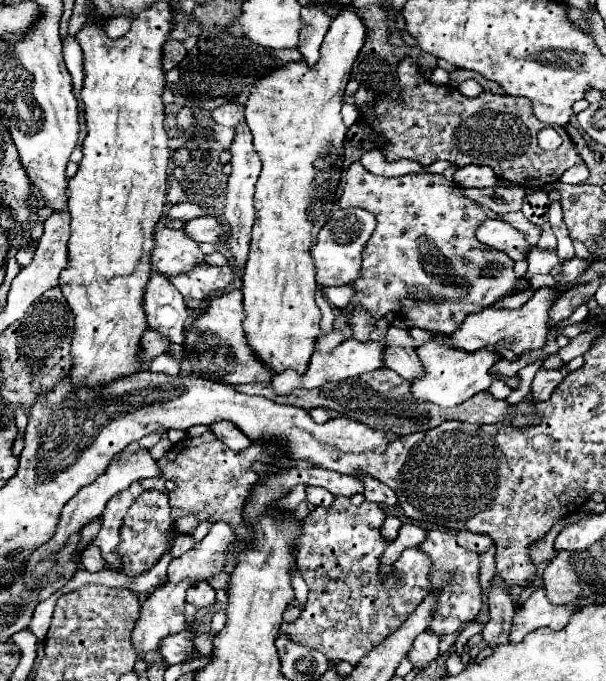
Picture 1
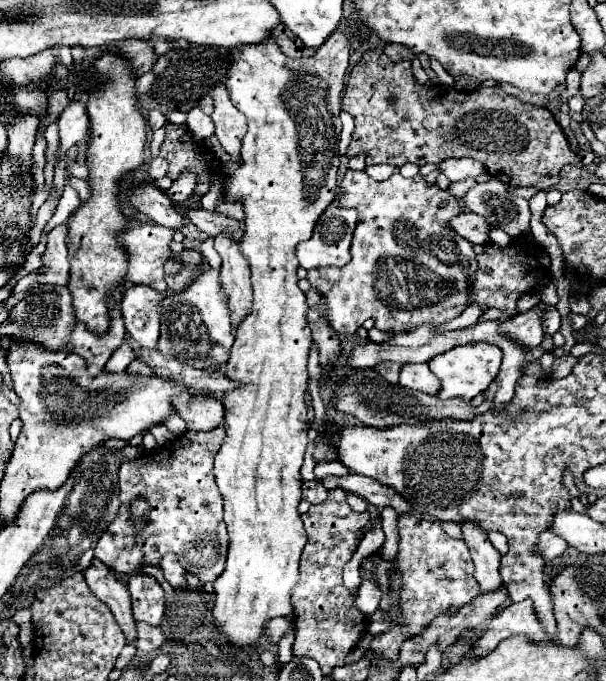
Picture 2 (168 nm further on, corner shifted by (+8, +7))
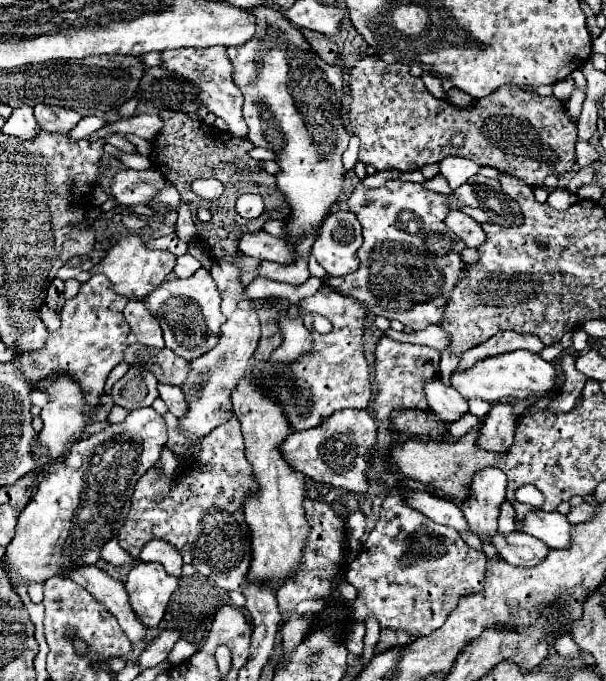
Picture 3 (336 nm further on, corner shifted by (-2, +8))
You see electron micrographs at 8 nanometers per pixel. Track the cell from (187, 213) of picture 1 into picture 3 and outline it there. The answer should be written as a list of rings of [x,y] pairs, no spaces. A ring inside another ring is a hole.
[[[264,230],[240,234],[236,244],[240,246],[244,254],[254,256],[258,260],[272,260],[272,262],[292,262],[294,260],[292,248],[282,238],[276,238]]]

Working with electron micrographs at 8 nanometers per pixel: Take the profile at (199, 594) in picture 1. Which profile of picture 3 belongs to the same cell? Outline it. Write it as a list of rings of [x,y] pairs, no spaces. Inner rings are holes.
[[[150,540],[140,552],[140,560],[160,562],[168,574],[182,578],[182,554],[164,540]]]

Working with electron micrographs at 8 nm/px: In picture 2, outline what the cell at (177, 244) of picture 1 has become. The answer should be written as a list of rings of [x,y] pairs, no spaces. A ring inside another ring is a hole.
[[[136,225],[132,229],[126,229],[122,233],[118,233],[118,243],[122,245],[122,249],[128,253],[128,271],[124,277],[122,287],[126,285],[148,285],[152,289],[156,289],[158,293],[166,293],[166,281],[164,281],[164,263],[168,257],[172,257],[170,251],[170,243],[172,243],[172,235],[174,231],[168,227],[160,227],[160,225]]]

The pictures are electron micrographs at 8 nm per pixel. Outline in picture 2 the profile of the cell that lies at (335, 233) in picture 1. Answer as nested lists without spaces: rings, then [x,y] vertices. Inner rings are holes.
[[[332,203],[332,205],[320,215],[312,239],[298,245],[296,255],[298,255],[300,265],[302,265],[304,269],[330,267],[330,265],[342,267],[342,265],[346,265],[346,263],[350,261],[350,241],[352,241],[352,233],[354,233],[356,221],[358,221],[358,213],[356,213],[356,211],[344,209],[344,207],[336,205],[336,203]]]

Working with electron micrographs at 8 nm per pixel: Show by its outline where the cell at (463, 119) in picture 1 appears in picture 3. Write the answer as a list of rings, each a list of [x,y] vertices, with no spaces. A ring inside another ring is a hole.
[[[364,56],[350,70],[350,122],[352,132],[360,138],[358,160],[364,164],[372,164],[376,170],[420,170],[426,164],[440,162],[446,156],[464,156],[474,160],[480,166],[492,166],[502,174],[512,174],[524,180],[528,186],[542,186],[546,176],[564,176],[576,164],[574,142],[576,142],[576,124],[568,120],[564,106],[554,96],[538,96],[534,92],[526,92],[522,88],[502,86],[498,92],[492,92],[486,98],[480,98],[470,108],[454,108],[446,98],[434,98],[422,78],[416,78],[408,72],[404,62],[386,64],[380,56]],[[454,132],[466,134],[464,146],[458,150],[450,146],[450,136]]]

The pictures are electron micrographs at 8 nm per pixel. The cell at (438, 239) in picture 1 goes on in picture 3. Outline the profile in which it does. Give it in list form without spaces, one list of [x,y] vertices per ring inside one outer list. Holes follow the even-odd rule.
[[[388,180],[380,188],[366,188],[362,182],[358,182],[348,198],[348,208],[362,224],[364,244],[358,248],[360,268],[346,276],[330,276],[328,286],[364,304],[370,314],[398,320],[406,328],[424,330],[432,324],[438,324],[442,320],[446,300],[450,298],[450,292],[454,290],[454,284],[458,284],[458,276],[466,266],[460,256],[466,244],[456,240],[454,232],[450,232],[450,228],[444,224],[450,212],[450,196],[428,190],[418,182]]]

